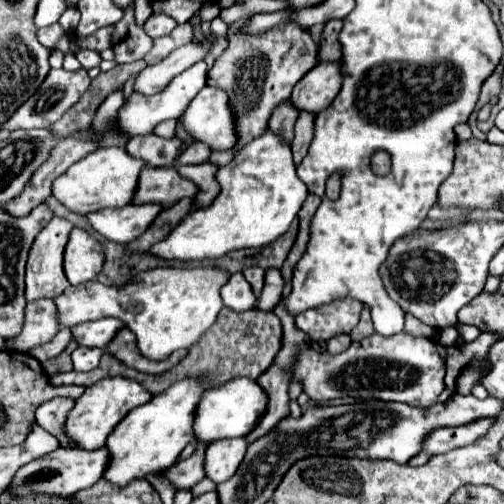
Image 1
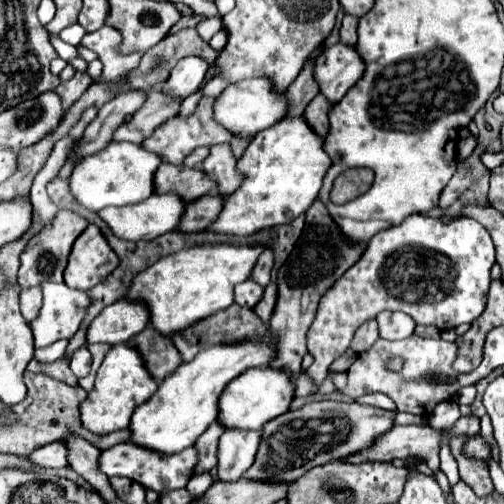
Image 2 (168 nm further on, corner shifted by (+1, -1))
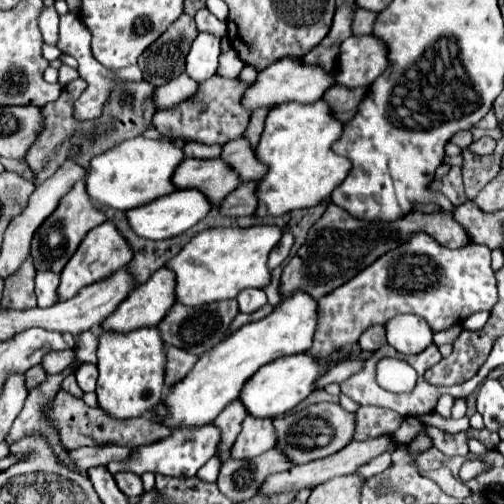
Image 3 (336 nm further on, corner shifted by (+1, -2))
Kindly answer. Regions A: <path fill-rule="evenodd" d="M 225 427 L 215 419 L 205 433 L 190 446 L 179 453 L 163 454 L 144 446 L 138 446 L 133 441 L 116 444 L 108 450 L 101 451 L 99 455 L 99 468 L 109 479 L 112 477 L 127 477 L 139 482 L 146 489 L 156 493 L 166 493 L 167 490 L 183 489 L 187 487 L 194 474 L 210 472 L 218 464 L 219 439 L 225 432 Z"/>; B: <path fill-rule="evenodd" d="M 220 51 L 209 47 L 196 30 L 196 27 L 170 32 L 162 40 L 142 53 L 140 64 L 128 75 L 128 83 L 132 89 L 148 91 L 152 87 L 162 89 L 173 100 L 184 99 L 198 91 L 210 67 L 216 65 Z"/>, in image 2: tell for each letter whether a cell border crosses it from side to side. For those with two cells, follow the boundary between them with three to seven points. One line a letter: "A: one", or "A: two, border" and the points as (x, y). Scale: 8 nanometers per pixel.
A: two, border (194, 446), (197, 451), (197, 463), (193, 470), (194, 473)
B: two, border (210, 66), (201, 56), (186, 55), (175, 65), (161, 87)

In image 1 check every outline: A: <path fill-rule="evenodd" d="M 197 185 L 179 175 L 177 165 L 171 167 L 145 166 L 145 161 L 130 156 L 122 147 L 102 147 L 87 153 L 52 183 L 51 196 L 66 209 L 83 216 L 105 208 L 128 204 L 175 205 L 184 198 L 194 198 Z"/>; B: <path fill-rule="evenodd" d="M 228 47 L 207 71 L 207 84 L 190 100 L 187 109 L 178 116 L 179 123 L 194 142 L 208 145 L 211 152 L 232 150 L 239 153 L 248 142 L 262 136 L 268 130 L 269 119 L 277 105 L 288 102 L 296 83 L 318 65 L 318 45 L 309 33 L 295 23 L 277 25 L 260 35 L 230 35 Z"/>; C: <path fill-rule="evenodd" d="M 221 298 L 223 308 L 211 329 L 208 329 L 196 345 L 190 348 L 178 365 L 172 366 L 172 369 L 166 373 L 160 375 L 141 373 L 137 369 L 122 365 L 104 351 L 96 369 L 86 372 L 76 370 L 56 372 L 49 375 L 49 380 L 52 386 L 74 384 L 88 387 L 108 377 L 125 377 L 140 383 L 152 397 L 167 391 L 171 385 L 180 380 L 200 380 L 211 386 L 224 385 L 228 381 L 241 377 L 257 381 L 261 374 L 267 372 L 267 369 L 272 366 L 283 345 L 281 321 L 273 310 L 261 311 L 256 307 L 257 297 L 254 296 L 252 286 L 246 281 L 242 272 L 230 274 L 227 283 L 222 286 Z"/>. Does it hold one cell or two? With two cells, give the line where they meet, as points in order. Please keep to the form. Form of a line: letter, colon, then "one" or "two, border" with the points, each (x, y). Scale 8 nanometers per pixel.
A: two, border (144, 165), (140, 170), (134, 192), (131, 196), (131, 203)
B: two, border (207, 84), (220, 88), (227, 94), (228, 108), (234, 117), (236, 133), (231, 149)
C: two, border (223, 307), (226, 306), (237, 311), (255, 307)

